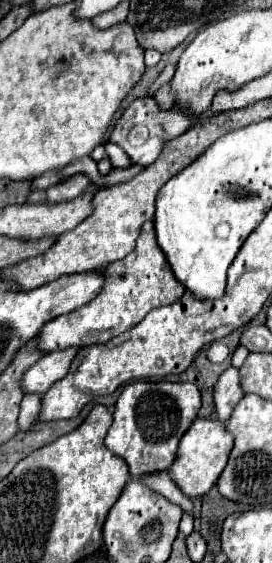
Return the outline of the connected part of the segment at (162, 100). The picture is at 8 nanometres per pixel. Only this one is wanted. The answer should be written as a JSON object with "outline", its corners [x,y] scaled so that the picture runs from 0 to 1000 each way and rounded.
{"outline":[[[621,147],[614,151],[592,151],[577,162],[570,162],[570,183],[585,187],[585,194],[629,194],[636,190],[636,172],[621,169]]]}

